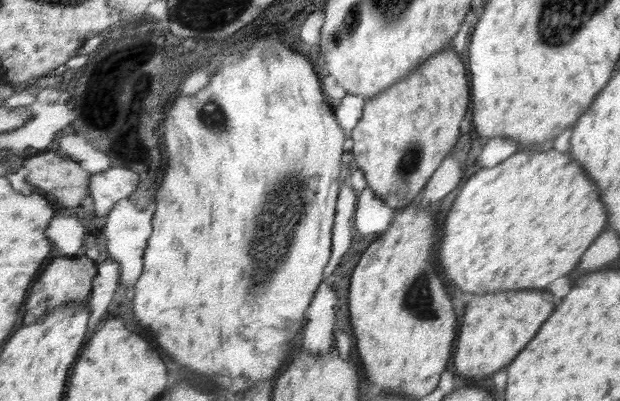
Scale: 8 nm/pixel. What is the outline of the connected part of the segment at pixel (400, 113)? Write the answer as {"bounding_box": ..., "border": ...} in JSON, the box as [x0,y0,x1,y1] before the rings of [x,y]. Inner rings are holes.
{"bounding_box":[352,45,469,209],"border":[[[450,45],[393,86],[366,99],[361,118],[352,132],[352,166],[363,171],[373,196],[393,209],[403,208],[419,197],[458,141],[469,93],[465,64]]]}

